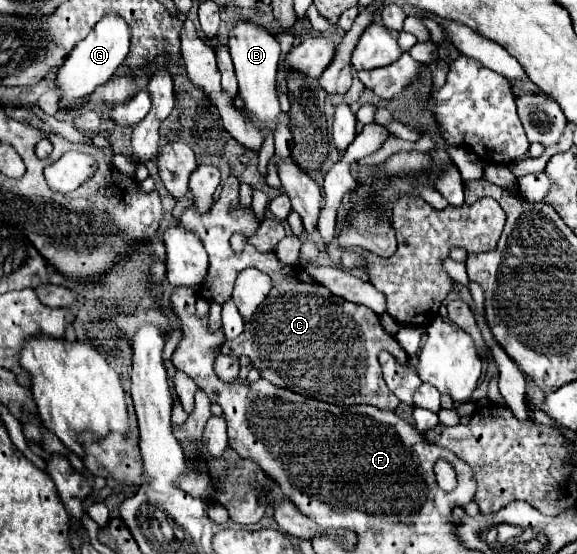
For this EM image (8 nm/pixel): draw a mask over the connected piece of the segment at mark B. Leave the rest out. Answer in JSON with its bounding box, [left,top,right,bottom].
[229,18,281,126]

